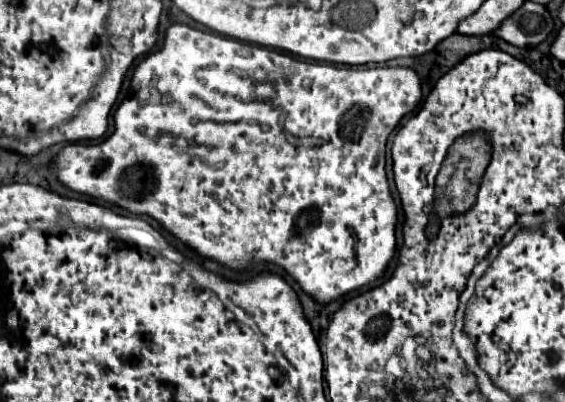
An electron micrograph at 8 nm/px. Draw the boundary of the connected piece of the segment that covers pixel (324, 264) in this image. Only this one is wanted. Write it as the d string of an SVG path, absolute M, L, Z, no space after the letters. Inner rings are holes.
M176 23L166 29L162 47L154 55L148 55L146 59L142 59L136 65L136 69L132 73L132 81L130 81L130 99L124 99L114 113L114 127L116 127L114 133L108 139L94 143L94 145L86 145L86 143L66 145L62 151L58 151L54 155L54 159L50 163L50 171L56 175L56 179L64 187L68 187L76 193L82 193L82 195L88 195L94 199L102 199L120 209L126 209L132 215L148 215L148 217L156 219L166 231L170 229L168 231L170 235L174 235L178 241L182 241L184 245L194 249L200 257L222 263L224 267L228 267L232 271L246 271L246 269L252 269L262 263L276 263L302 287L302 291L306 295L310 295L320 305L328 305L328 303L340 299L342 295L356 291L356 289L384 277L390 261L396 255L398 207L394 203L390 183L386 177L386 141L388 141L388 135L396 129L396 125L402 121L402 117L412 113L420 105L420 101L422 101L420 77L414 69L408 69L408 67L350 69L350 67L334 67L334 65L326 65L326 63L310 63L310 61L300 61L288 53L276 51L270 47L258 47L254 43L222 37L212 31L200 31L200 29L192 29L188 25ZM150 134L158 139L159 137L165 139L167 135L178 135L188 141L194 141L196 145L212 147L212 151L216 151L216 153L212 153L212 163L208 163L206 159L194 159L194 161L180 159L180 163L178 161L166 163L166 159L160 161L159 146L149 144ZM136 145L146 145L144 157L140 157L142 153L138 153ZM308 247L312 247L312 249L320 247L320 249L316 249L316 253L310 253Z

